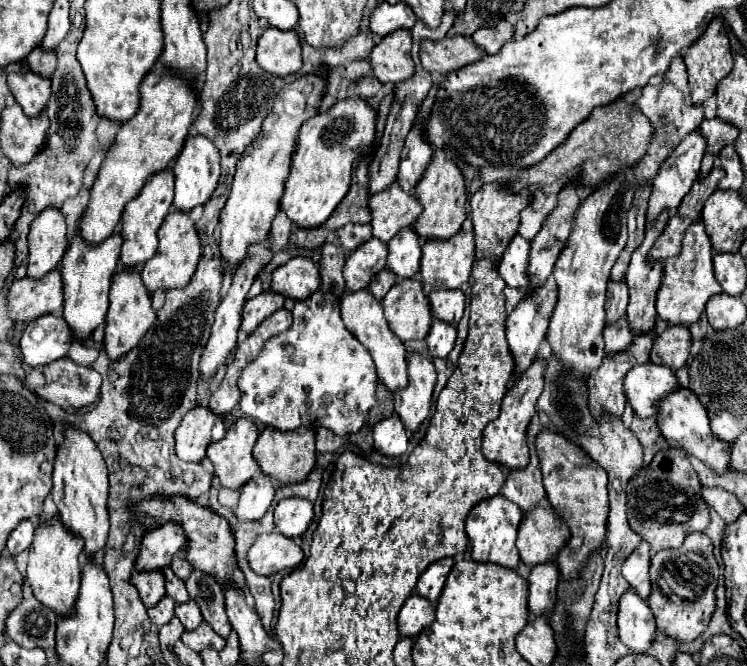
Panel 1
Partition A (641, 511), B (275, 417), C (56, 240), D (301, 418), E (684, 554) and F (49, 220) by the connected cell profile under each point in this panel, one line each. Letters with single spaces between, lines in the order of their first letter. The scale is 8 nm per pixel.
A
B D
C F
E

